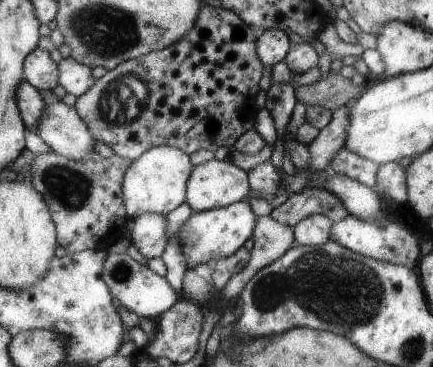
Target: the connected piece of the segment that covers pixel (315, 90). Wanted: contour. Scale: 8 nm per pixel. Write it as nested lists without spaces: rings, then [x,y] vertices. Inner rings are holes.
[[[329,73],[316,83],[297,88],[297,98],[308,106],[324,106],[335,112],[351,99],[364,93],[363,86],[357,86],[350,79],[337,73]]]

